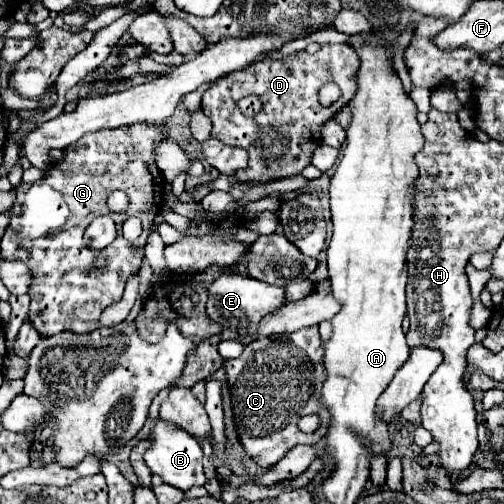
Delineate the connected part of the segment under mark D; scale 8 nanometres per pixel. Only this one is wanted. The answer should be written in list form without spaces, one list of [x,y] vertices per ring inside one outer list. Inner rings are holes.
[[[327,44],[317,54],[303,50],[279,60],[257,60],[245,70],[231,72],[215,80],[203,94],[203,112],[207,116],[211,114],[213,122],[211,136],[219,138],[223,144],[249,148],[251,142],[259,142],[259,138],[271,134],[273,142],[271,146],[267,144],[267,150],[263,150],[267,166],[277,168],[277,160],[281,158],[303,160],[303,166],[307,166],[313,150],[321,144],[321,124],[335,116],[355,96],[359,64],[361,60],[349,44]],[[327,82],[335,82],[341,88],[341,98],[333,102],[331,108],[323,108],[319,102],[319,88]],[[247,94],[255,94],[263,102],[263,110],[257,118],[245,118],[237,110],[237,100]]]

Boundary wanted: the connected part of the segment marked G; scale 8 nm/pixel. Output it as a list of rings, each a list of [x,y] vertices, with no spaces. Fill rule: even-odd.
[[[139,122],[135,126],[91,132],[91,134],[85,134],[83,138],[79,138],[75,144],[67,146],[63,150],[63,154],[65,154],[63,160],[53,162],[49,166],[49,172],[41,178],[41,182],[19,184],[15,188],[17,200],[15,200],[15,206],[11,208],[9,226],[7,226],[3,240],[1,240],[1,258],[3,260],[19,260],[29,266],[31,274],[35,274],[35,278],[31,282],[31,290],[29,290],[29,296],[31,296],[29,318],[43,336],[53,336],[53,334],[59,334],[65,330],[71,330],[77,334],[93,332],[99,328],[101,312],[107,306],[111,306],[113,302],[121,300],[127,280],[131,276],[135,276],[141,266],[145,240],[149,236],[149,226],[165,202],[165,184],[167,182],[163,178],[163,172],[157,168],[155,158],[157,158],[157,146],[167,138],[171,138],[169,128],[157,126],[157,124],[139,124]],[[113,190],[127,192],[127,196],[131,200],[131,206],[127,212],[111,214],[107,210],[107,196]],[[103,214],[113,216],[113,220],[117,222],[117,228],[129,216],[137,216],[143,222],[143,234],[135,242],[129,242],[121,236],[121,230],[119,230],[113,244],[109,244],[107,248],[103,248],[99,252],[81,246],[85,226],[89,226],[93,218],[103,216]],[[97,260],[105,260],[107,266],[95,268],[93,262],[97,262]]]

